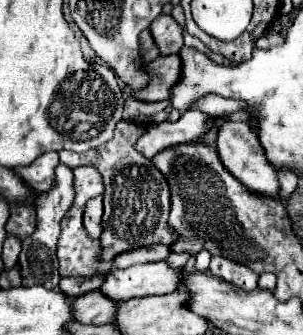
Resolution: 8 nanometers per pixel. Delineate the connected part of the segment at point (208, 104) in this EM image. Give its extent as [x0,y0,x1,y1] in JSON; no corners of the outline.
[190,93,246,115]

